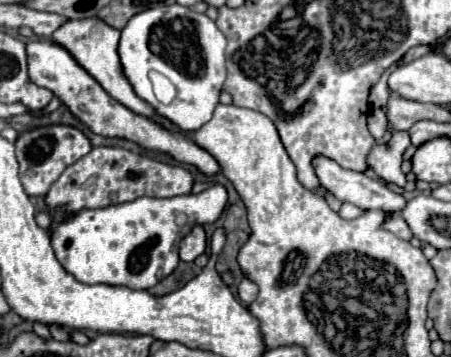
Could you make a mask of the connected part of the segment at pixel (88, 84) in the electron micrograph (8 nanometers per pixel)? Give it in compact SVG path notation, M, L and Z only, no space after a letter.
M45 40L29 42L27 44L27 62L29 62L29 78L37 86L43 86L43 88L51 90L69 108L69 112L79 122L83 122L91 132L95 132L99 136L107 136L107 138L125 138L125 140L131 140L131 142L139 144L145 150L155 150L155 152L169 154L177 162L195 166L205 176L215 176L215 174L221 172L221 166L217 164L217 160L209 152L205 152L205 148L197 146L185 132L163 128L159 122L155 122L147 116L135 114L129 108L125 108L123 104L119 104L115 98L111 98L101 88L101 84L95 78L91 78L73 60L73 56L65 48L61 48L59 44L45 42Z

